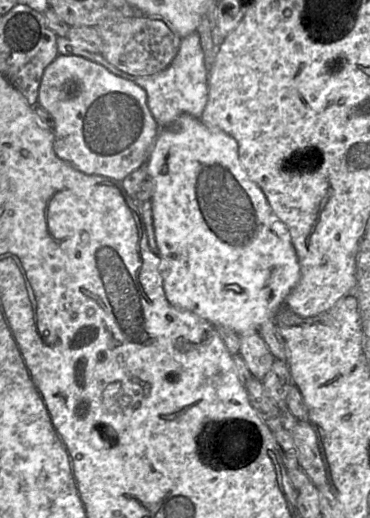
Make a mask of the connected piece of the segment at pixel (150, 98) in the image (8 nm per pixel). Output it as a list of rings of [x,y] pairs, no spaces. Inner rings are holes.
[[[198,32],[182,38],[177,55],[163,71],[153,75],[130,75],[110,64],[100,53],[95,54],[73,45],[66,37],[57,36],[57,50],[60,55],[80,56],[99,65],[123,79],[134,82],[147,94],[147,104],[151,114],[160,128],[171,126],[181,115],[188,114],[200,119],[208,101],[209,71],[204,61]]]

